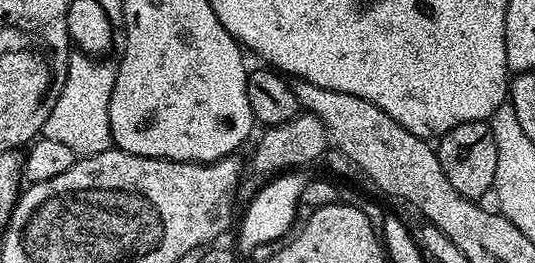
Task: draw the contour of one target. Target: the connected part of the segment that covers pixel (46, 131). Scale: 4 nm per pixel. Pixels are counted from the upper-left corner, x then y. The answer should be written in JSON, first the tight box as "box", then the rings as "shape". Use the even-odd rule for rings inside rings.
{"box":[41,54,116,157],"shape":[[[73,54],[67,59],[67,77],[65,86],[61,90],[61,98],[57,98],[57,106],[49,114],[41,133],[42,139],[62,142],[64,146],[69,146],[76,157],[96,156],[113,146],[111,138],[111,127],[109,126],[109,98],[113,94],[115,85],[116,65],[107,61],[107,58],[96,58],[86,54]]]}

